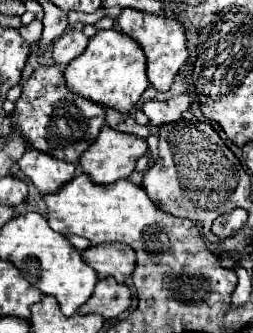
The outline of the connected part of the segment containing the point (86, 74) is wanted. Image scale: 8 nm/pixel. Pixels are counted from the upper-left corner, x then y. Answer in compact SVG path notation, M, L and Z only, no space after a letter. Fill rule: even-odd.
M109 29L97 31L89 39L85 53L67 65L65 81L73 93L83 95L85 99L95 101L103 107L113 107L117 111L129 113L143 95L143 91L149 87L145 71L147 59L135 39L127 37L125 33L119 33L117 29Z

